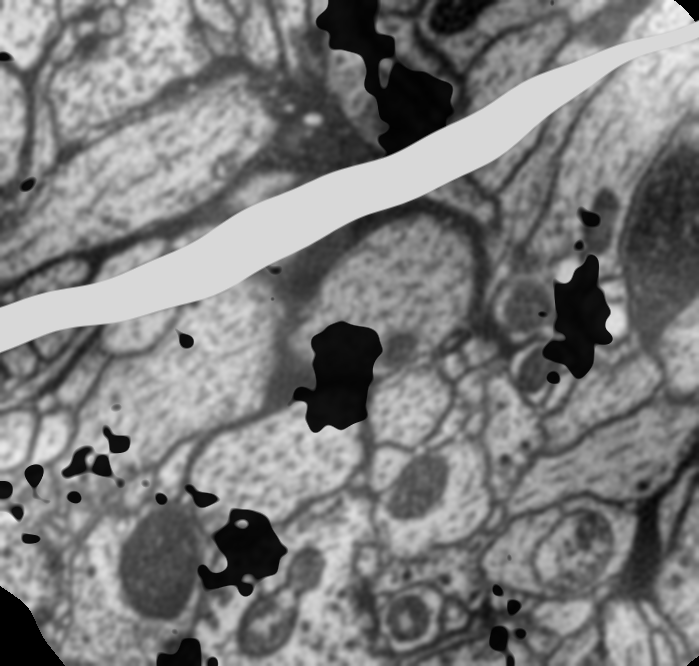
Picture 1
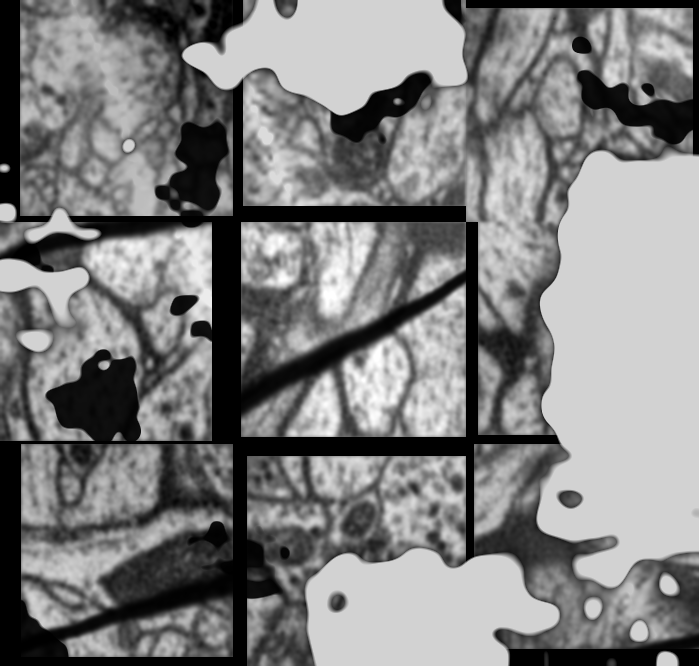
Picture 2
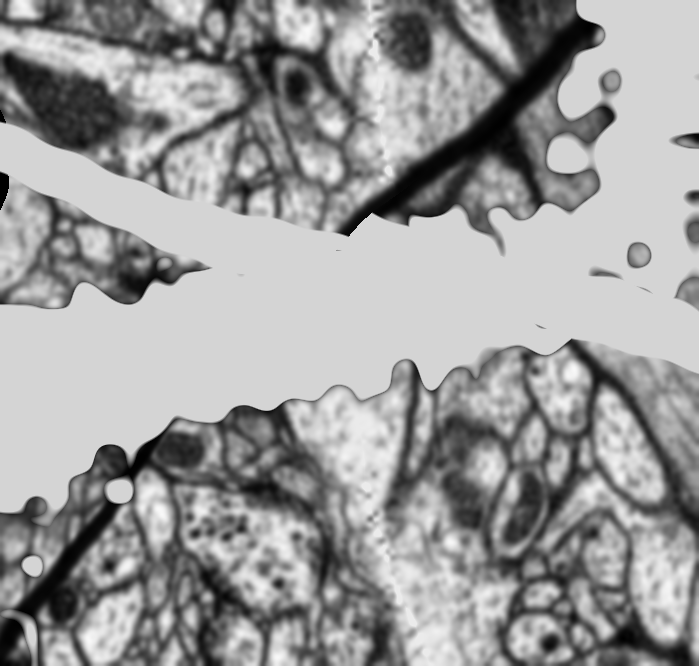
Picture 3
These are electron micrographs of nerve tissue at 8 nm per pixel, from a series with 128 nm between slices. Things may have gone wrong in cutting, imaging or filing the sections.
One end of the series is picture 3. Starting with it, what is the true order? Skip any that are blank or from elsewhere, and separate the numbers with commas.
3, 2, 1

